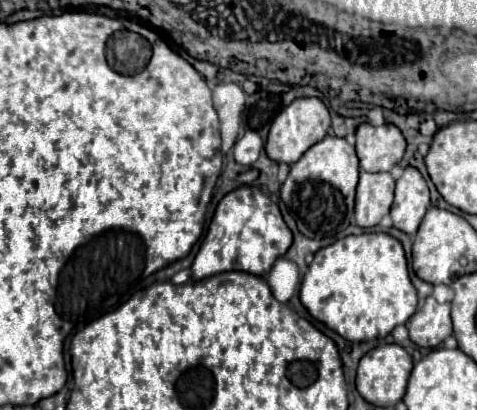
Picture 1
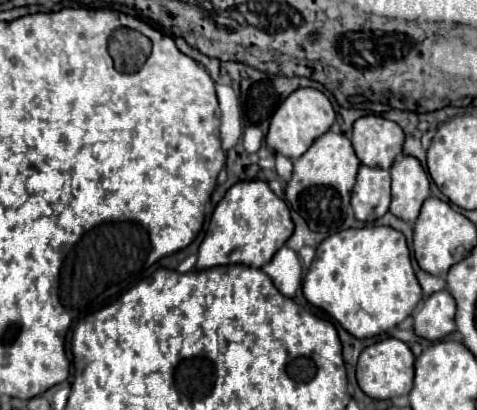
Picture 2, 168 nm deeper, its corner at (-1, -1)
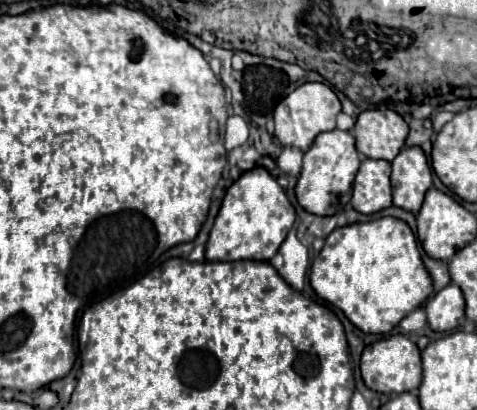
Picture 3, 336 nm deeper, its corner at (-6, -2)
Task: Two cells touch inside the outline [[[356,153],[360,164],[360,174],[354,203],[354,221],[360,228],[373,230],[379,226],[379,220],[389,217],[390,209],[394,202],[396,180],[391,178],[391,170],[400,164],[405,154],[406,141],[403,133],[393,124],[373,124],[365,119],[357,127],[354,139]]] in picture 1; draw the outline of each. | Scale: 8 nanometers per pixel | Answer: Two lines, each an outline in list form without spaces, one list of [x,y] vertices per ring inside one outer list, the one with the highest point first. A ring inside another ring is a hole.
[[[365,119],[357,127],[354,139],[360,169],[365,172],[389,172],[405,154],[403,133],[393,124],[373,124]]]
[[[360,171],[358,178],[358,186],[356,189],[356,197],[354,203],[354,221],[360,228],[373,230],[379,226],[379,220],[385,216],[389,217],[390,209],[394,202],[394,191],[396,180],[391,178],[389,172],[371,172]]]

